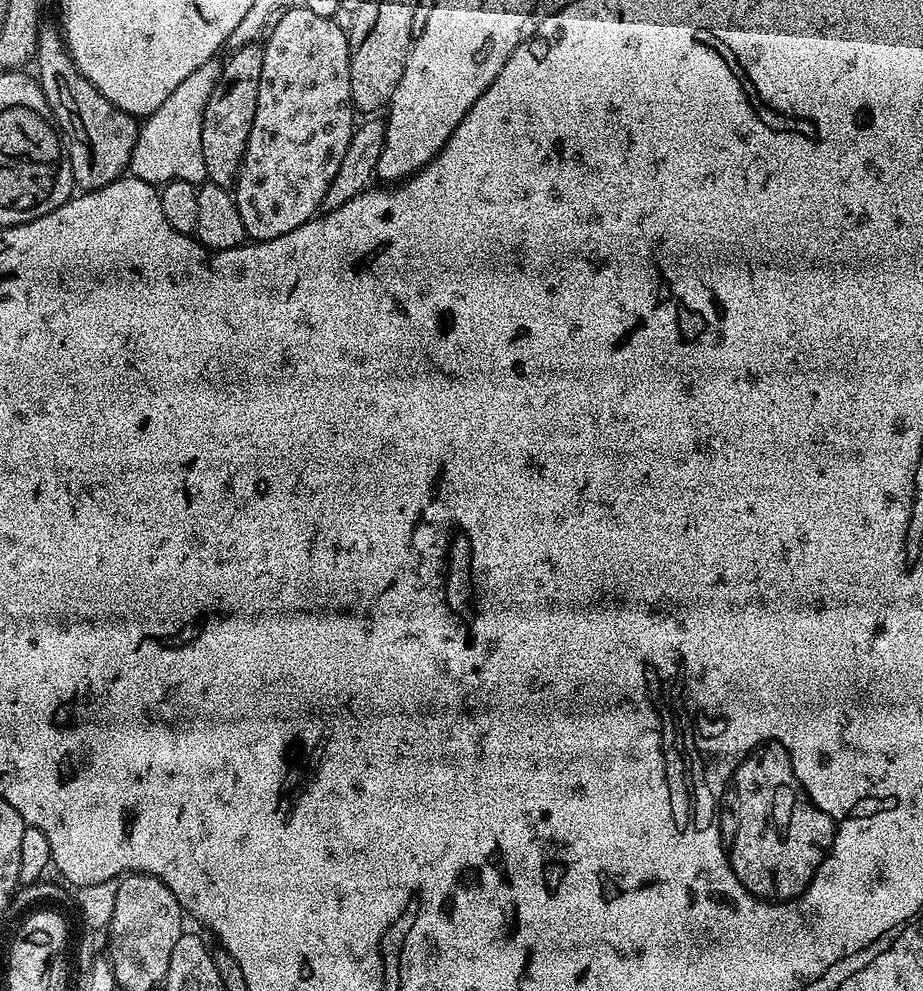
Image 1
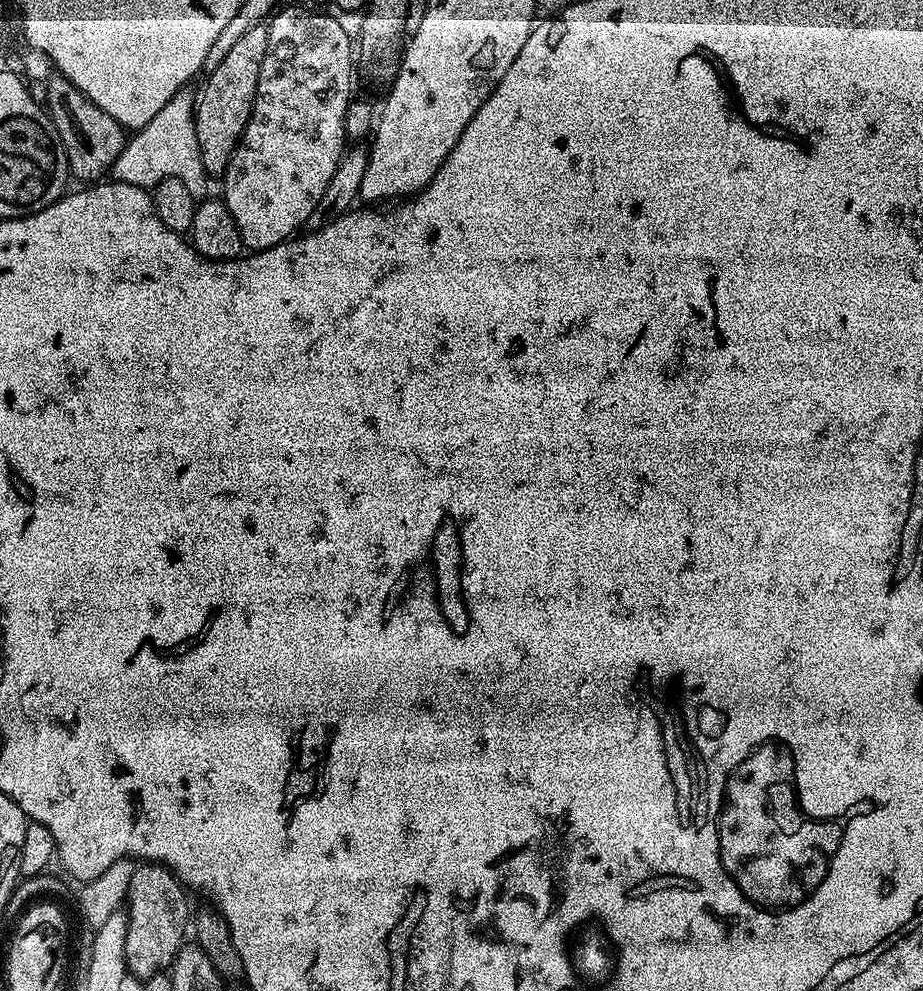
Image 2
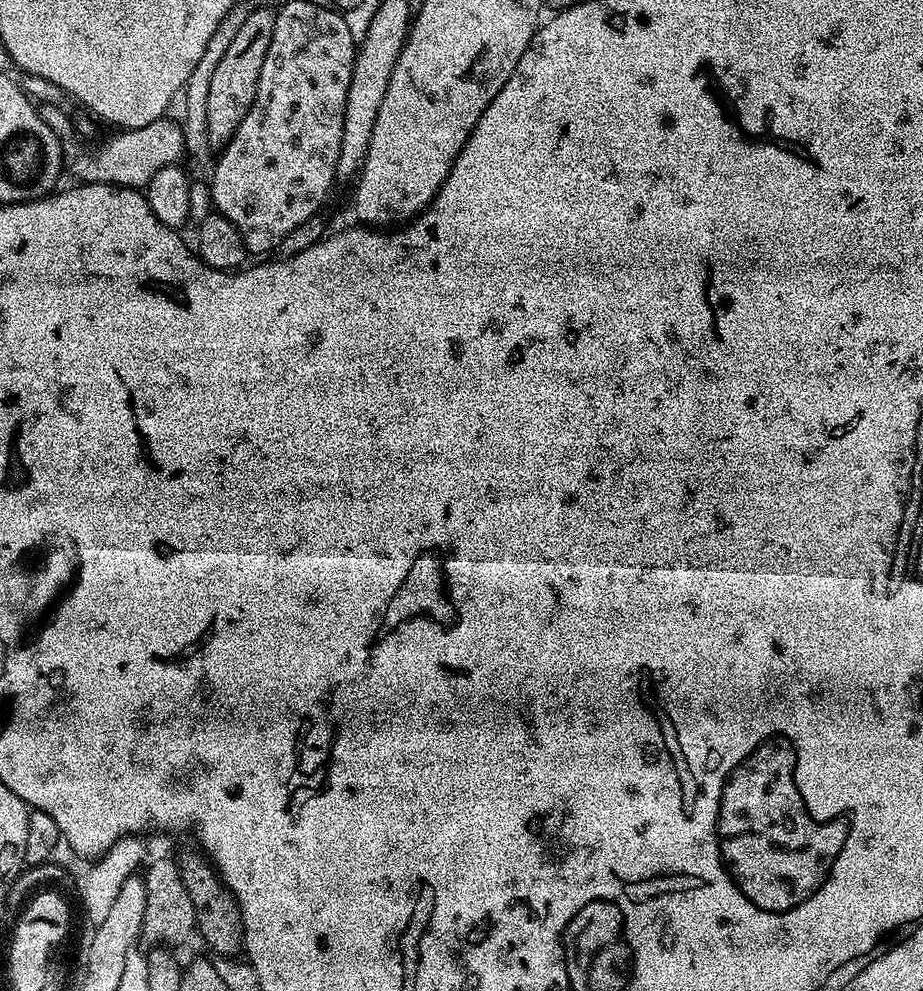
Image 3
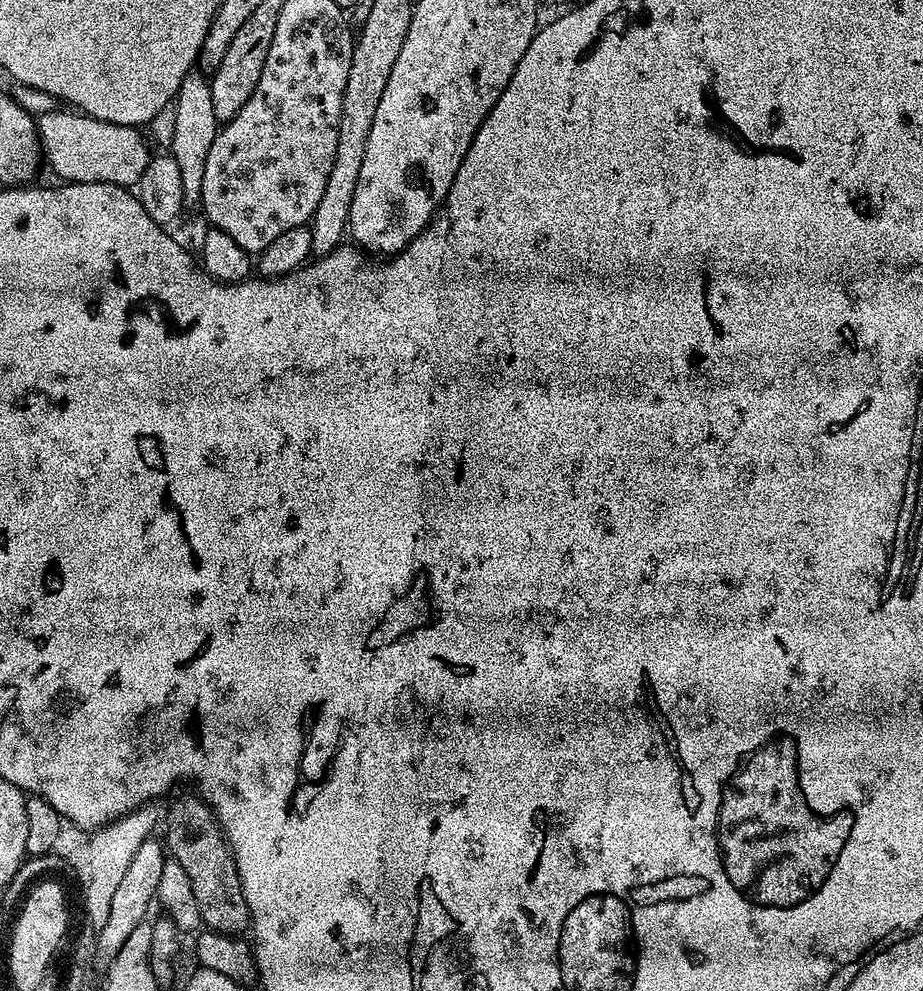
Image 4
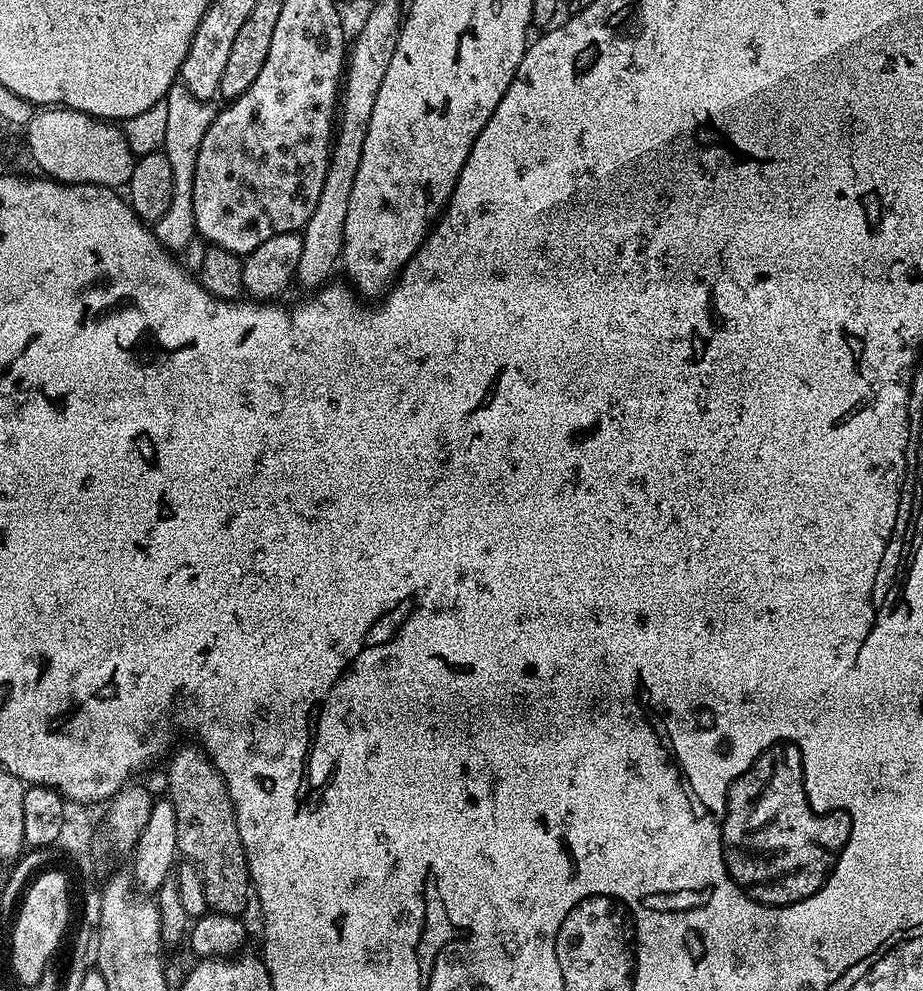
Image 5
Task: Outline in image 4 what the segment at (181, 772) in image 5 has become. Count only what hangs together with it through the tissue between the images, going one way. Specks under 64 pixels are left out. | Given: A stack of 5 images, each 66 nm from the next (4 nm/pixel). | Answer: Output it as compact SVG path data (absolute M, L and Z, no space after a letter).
M192 793L182 796L171 806L164 845L169 857L184 868L190 880L201 925L209 931L233 936L242 933L240 931L243 929L245 931L251 923L251 916L236 863L216 816L199 795Z

